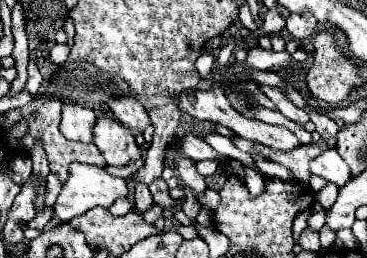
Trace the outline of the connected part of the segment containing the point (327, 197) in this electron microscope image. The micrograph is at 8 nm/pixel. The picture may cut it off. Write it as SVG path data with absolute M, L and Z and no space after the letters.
M327 184L325 188L321 188L317 192L317 202L323 206L323 208L331 208L337 200L337 192L339 192L339 186L335 184Z

